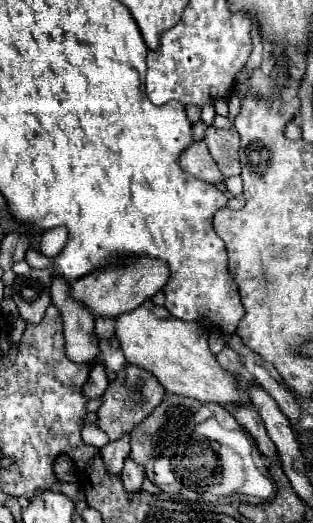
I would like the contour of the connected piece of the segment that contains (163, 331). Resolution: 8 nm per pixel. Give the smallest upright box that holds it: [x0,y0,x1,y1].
[116,301,248,405]

